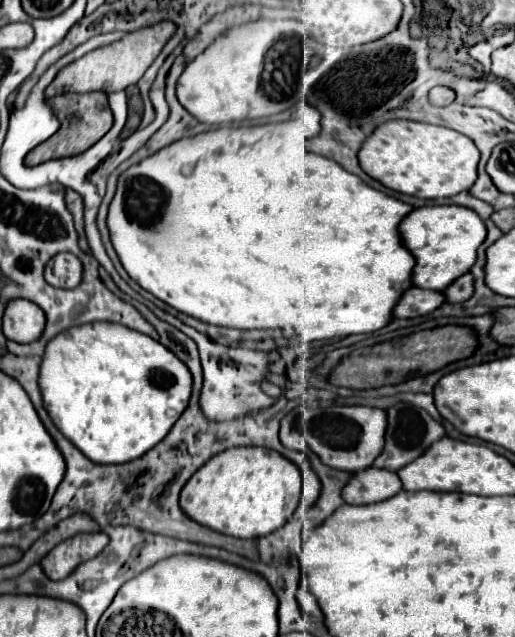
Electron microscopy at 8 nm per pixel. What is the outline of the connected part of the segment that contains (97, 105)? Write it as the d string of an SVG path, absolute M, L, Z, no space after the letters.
M92 91L92 93L82 93L82 95L80 93L62 93L62 95L48 99L48 105L56 113L60 127L52 137L48 137L44 143L34 147L24 157L24 163L28 167L50 161L50 159L72 157L76 153L82 153L84 149L92 147L112 127L112 111L108 107L108 95L102 91Z

